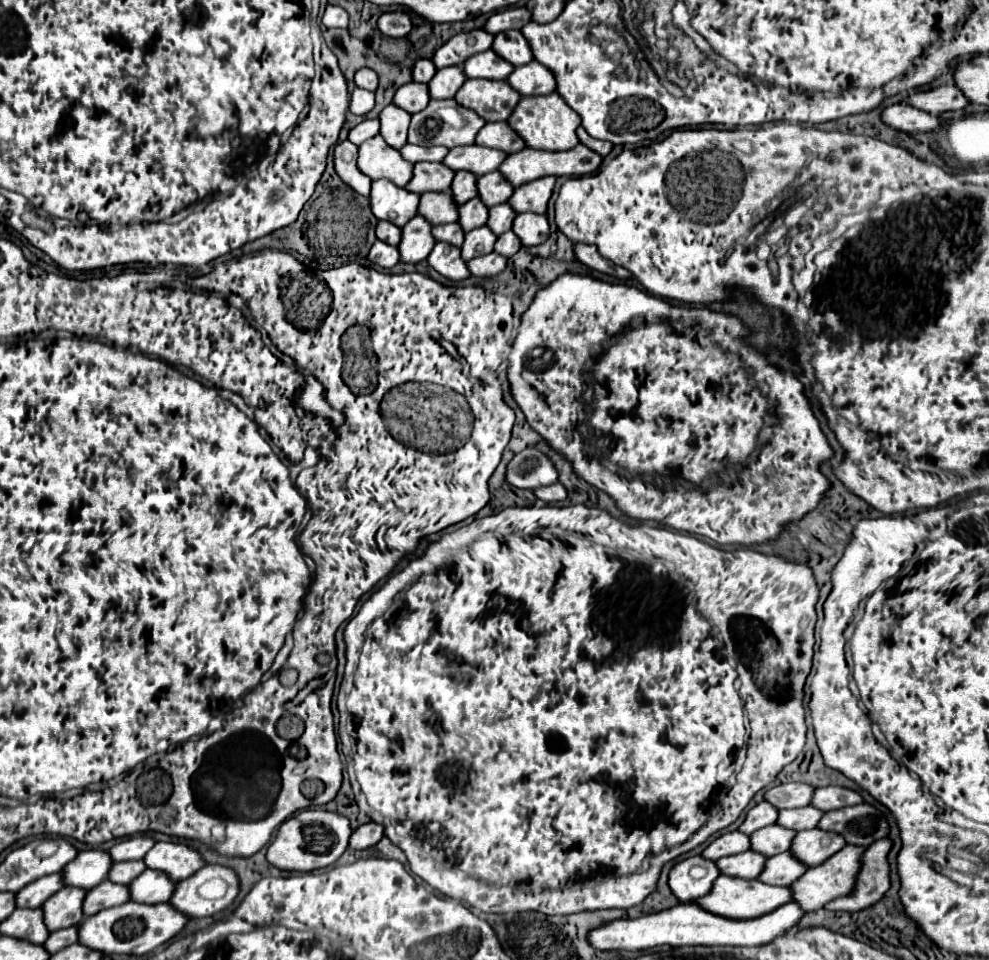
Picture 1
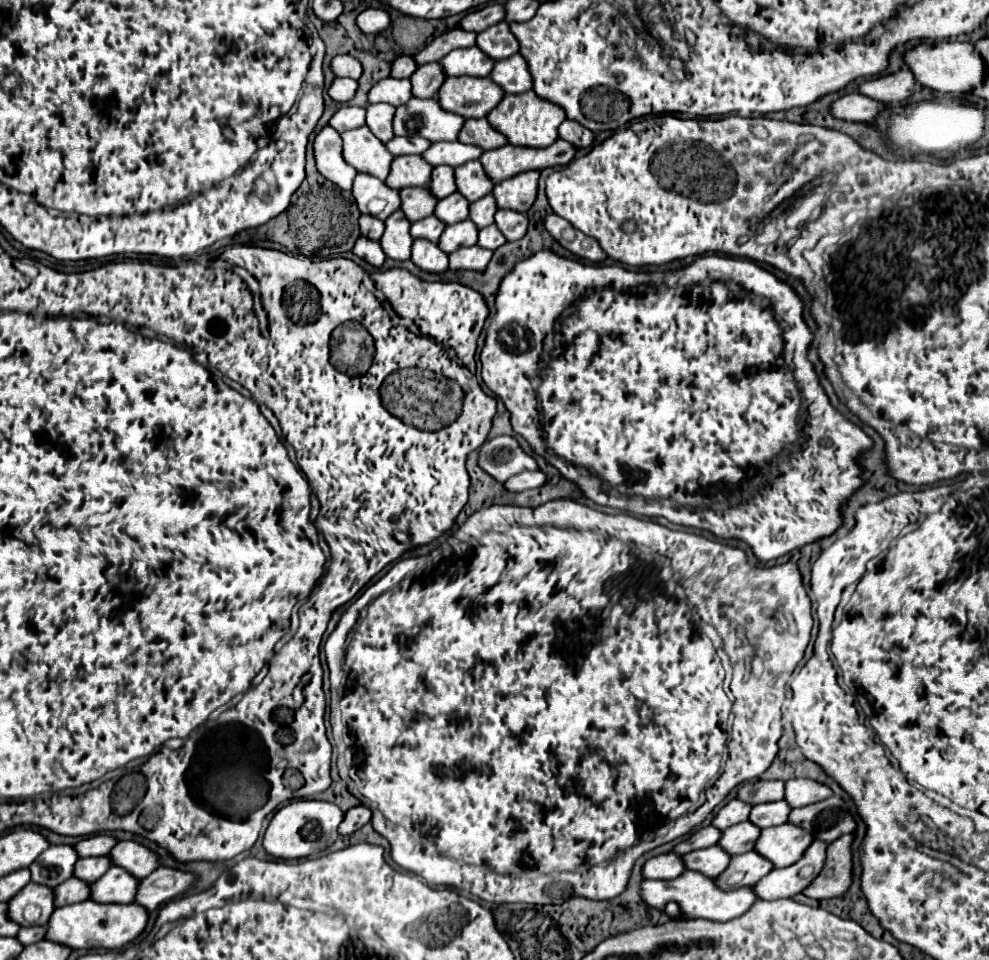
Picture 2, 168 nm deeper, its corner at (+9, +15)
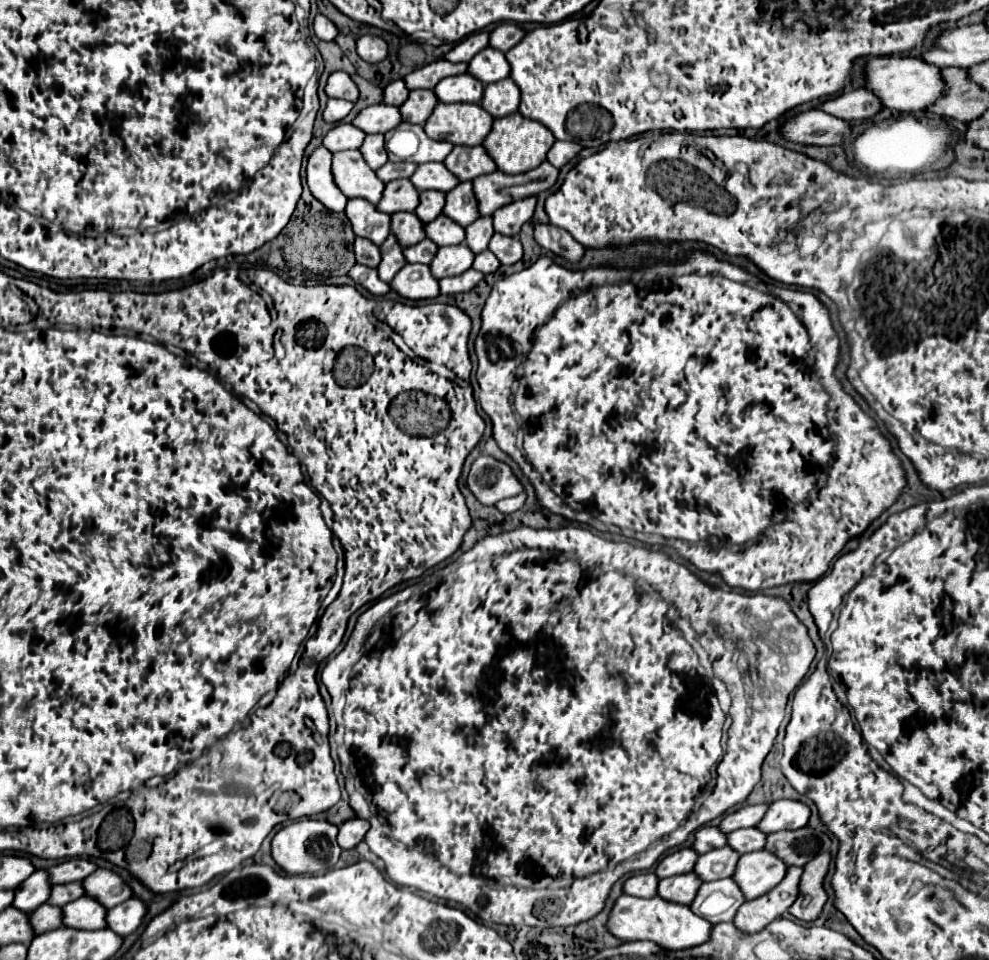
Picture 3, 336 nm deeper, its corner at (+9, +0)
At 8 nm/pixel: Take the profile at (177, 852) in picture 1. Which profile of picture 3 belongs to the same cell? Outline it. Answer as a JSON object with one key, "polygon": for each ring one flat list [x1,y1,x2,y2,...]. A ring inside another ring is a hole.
{"polygon":[[97,869,83,879,83,887,87,895,99,899,107,909,127,901,133,895,131,887,121,879,121,875,111,869]]}

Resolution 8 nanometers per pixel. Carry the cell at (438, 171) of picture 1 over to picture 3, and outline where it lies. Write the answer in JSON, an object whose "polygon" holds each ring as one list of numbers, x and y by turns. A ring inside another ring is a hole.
{"polygon":[[395,179,385,185,385,193,377,209,383,213,415,211,417,203,419,203,419,191,409,183,409,179]]}

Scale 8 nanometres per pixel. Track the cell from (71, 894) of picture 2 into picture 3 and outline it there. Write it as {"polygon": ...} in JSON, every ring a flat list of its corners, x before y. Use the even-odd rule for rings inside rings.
{"polygon":[[49,903,41,905,31,913,31,925,37,935,61,927,61,907,53,907]]}

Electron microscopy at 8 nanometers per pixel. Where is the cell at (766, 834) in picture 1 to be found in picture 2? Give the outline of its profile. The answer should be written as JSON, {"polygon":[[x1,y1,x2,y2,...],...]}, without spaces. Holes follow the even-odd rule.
{"polygon":[[741,822,733,828,725,828,721,832,721,838,717,840,717,846,723,848,729,856,735,854,745,854,749,850,753,850,753,844,759,836,759,828,753,828,753,824,749,822]]}

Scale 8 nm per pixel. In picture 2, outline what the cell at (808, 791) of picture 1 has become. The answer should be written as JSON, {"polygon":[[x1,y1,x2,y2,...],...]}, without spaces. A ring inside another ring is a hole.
{"polygon":[[755,780,755,782,745,782,737,790,737,800,747,802,751,806,763,804,763,802,783,800,783,782,781,780]]}

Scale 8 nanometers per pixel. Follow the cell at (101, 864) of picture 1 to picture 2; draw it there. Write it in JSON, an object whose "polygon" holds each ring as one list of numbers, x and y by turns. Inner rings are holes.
{"polygon":[[49,846,37,862,29,866,31,882,55,888,73,876,73,864,77,862,77,852,71,846]]}

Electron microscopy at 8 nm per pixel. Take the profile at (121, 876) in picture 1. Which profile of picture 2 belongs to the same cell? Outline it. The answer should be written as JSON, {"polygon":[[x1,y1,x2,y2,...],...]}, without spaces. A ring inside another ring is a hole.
{"polygon":[[97,856,97,858,79,858,73,870,73,876,83,882,93,882,101,878,109,868,109,856]]}

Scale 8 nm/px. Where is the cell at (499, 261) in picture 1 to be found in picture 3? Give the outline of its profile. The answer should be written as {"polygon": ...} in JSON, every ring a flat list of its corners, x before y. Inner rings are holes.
{"polygon":[[473,267,469,271,463,271,461,275,453,275,453,277,445,277,439,281,441,293,449,295,449,293,463,293,463,291,471,291,479,281,483,279,483,273,475,271]]}

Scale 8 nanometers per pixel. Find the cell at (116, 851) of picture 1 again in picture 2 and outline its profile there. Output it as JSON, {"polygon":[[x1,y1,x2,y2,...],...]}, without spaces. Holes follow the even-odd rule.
{"polygon":[[99,834,99,836,79,840,73,848,77,848,79,858,87,858,87,856,105,856,113,846,115,846,113,838]]}

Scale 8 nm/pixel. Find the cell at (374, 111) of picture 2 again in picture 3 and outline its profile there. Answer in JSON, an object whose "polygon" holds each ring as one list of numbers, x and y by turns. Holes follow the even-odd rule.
{"polygon":[[367,135,363,145,361,145,361,153,363,153,363,157,371,169,377,171,381,165,385,165,387,163,387,151,385,151,383,135]]}

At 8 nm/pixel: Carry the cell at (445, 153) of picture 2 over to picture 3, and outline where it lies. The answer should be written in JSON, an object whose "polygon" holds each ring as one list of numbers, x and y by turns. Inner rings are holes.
{"polygon":[[435,161,419,165,417,171,413,173,411,181,419,191,437,189,437,191,445,191,445,193,451,191,459,183,459,179,443,163,435,163]]}

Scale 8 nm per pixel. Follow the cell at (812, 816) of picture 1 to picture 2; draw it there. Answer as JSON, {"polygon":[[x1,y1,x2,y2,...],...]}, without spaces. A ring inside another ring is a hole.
{"polygon":[[783,800,769,802,769,804,757,804,749,812,749,822,755,824,757,828,779,826,779,824,785,824,785,820,789,816,789,810,791,810,789,804,785,804]]}

